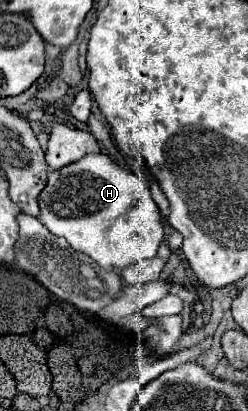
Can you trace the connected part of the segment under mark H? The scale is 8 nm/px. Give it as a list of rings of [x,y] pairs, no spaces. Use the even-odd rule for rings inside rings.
[[[87,154],[75,164],[69,164],[57,172],[49,172],[49,182],[39,196],[39,206],[39,220],[49,228],[49,232],[65,238],[73,250],[91,256],[105,270],[119,272],[133,262],[153,258],[157,254],[159,244],[163,242],[161,212],[151,198],[147,182],[131,170],[117,166],[105,154]]]

